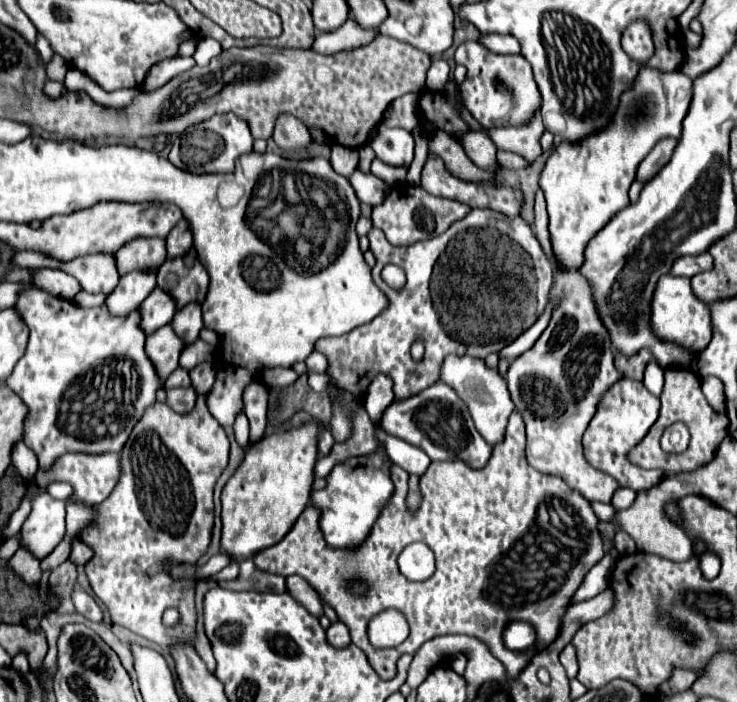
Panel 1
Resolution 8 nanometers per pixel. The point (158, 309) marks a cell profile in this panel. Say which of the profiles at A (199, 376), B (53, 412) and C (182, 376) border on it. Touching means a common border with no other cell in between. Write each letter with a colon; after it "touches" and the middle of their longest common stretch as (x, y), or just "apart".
A: apart
B: touches (140, 323)
C: apart

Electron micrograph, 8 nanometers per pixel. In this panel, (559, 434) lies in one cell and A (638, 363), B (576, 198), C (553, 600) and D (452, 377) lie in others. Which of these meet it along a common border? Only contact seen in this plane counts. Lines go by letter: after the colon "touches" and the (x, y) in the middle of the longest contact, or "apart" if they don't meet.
A: touches (615, 366)
B: touches (566, 270)
C: touches (545, 472)
D: touches (509, 393)

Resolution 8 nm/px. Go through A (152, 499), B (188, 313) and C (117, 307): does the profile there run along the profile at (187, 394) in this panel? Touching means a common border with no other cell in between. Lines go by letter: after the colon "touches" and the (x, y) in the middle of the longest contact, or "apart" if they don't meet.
A: touches (179, 412)
B: apart
C: apart

